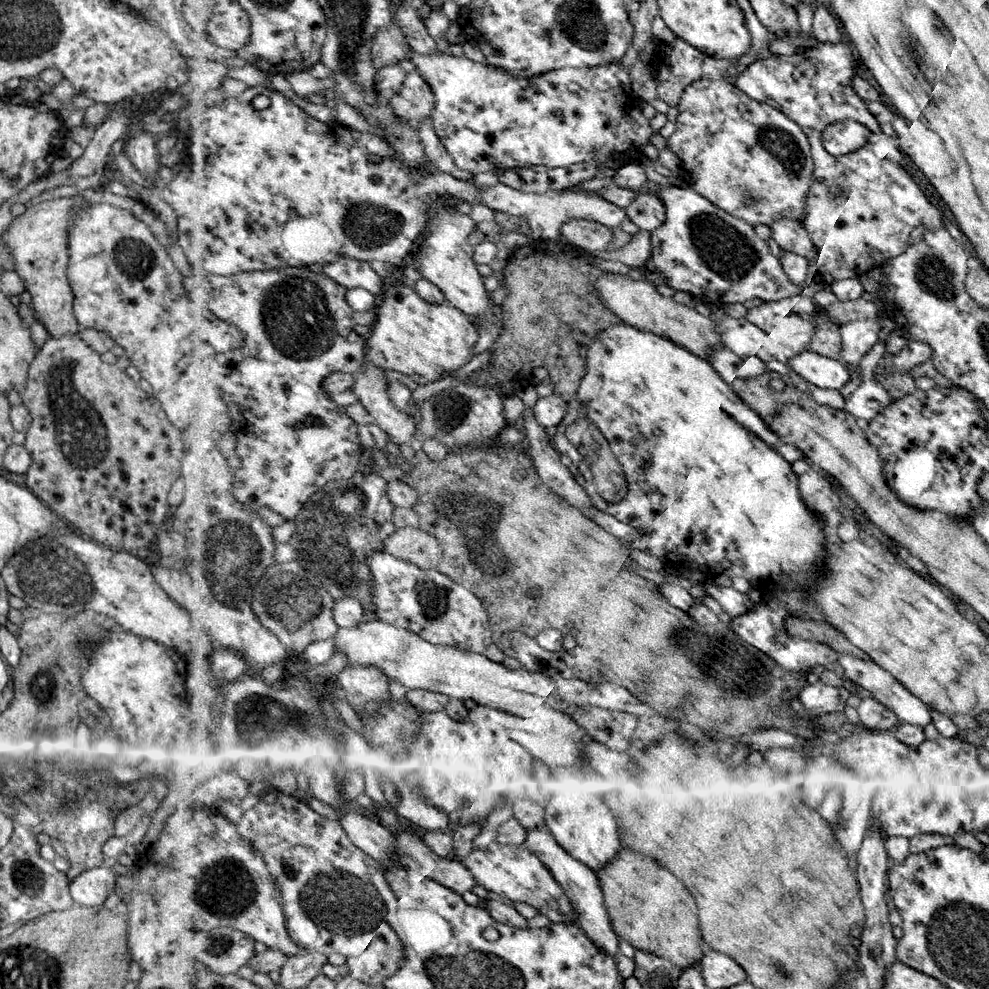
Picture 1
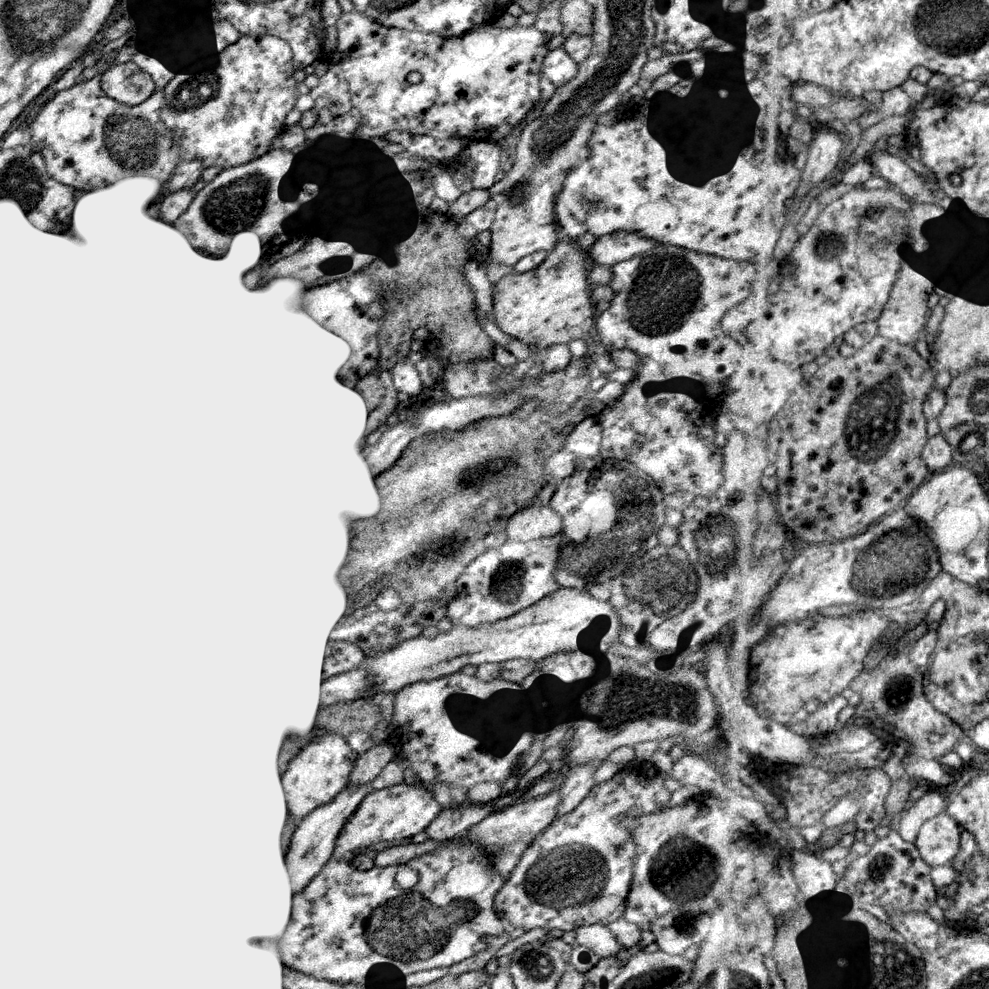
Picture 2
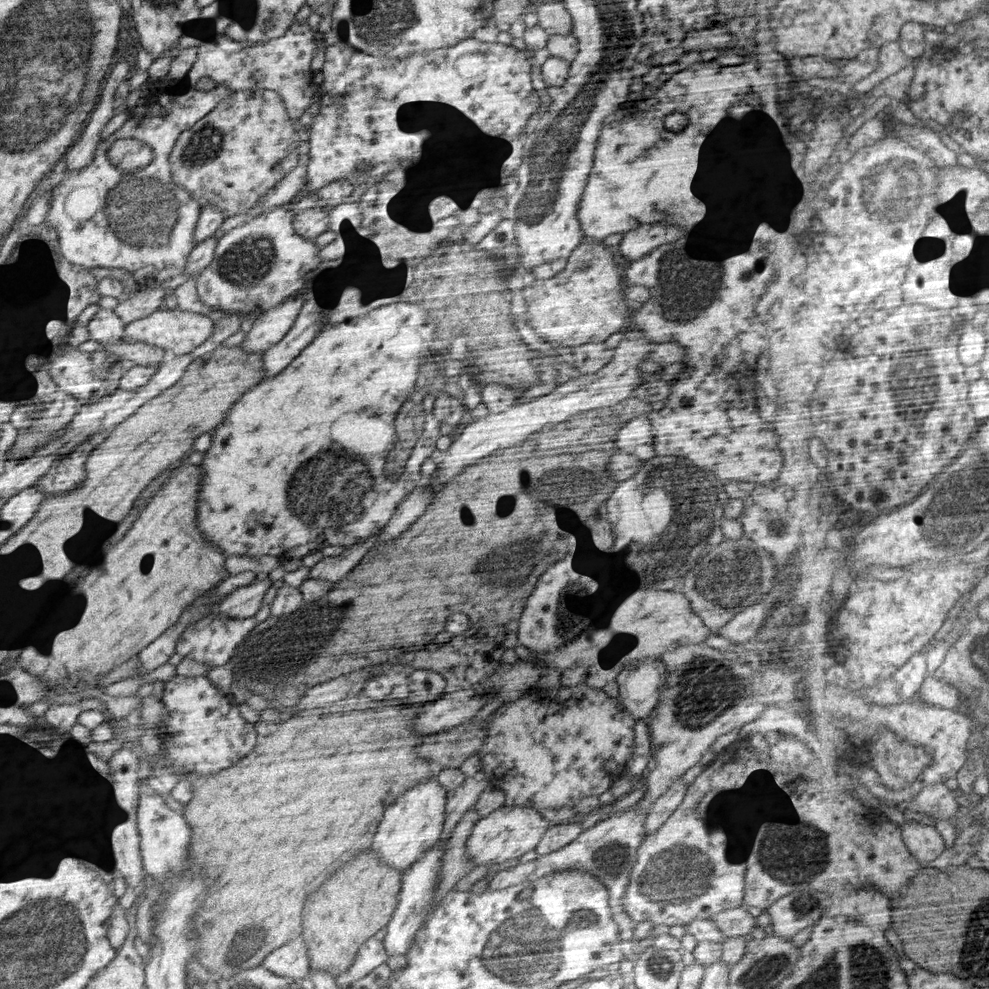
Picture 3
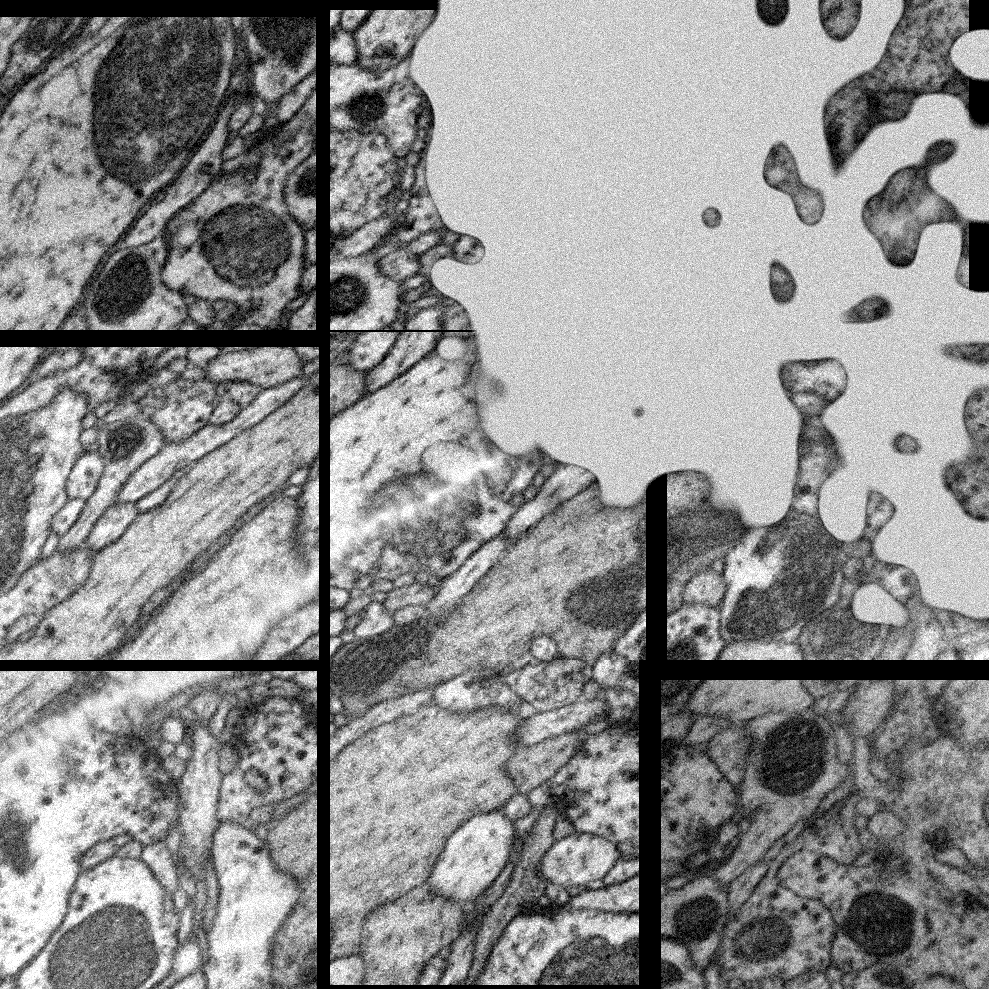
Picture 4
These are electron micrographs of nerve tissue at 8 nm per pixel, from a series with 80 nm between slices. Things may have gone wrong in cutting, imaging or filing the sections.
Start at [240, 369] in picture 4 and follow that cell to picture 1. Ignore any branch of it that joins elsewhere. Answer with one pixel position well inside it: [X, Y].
[781, 339]

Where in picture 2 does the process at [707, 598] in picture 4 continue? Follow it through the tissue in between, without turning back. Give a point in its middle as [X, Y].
[535, 522]

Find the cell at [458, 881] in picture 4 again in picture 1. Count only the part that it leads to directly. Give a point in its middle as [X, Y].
[581, 823]

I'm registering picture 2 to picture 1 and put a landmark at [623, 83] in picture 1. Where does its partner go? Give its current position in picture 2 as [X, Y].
[349, 43]

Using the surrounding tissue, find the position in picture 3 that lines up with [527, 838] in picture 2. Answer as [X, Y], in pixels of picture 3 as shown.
[631, 843]

